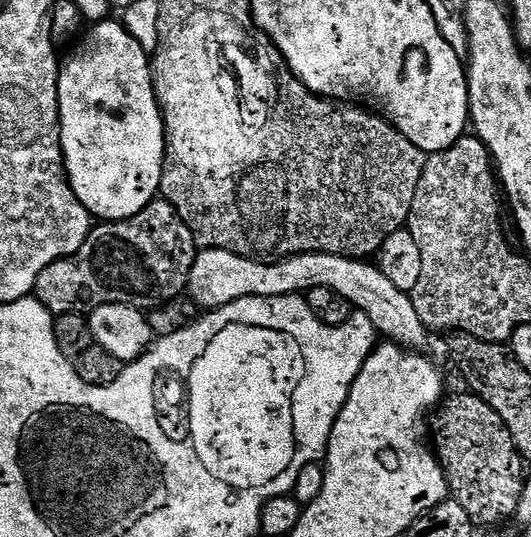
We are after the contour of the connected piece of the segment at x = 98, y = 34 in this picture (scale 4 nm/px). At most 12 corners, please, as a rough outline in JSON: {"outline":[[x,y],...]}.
{"outline":[[109,18],[58,78],[68,181],[100,222],[157,199],[154,68]]}

